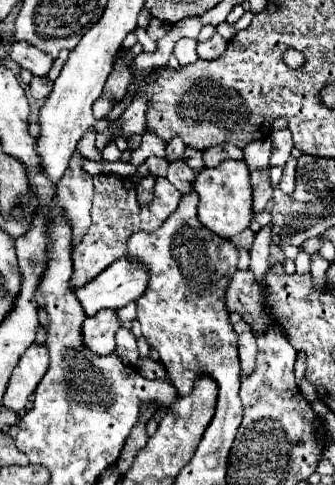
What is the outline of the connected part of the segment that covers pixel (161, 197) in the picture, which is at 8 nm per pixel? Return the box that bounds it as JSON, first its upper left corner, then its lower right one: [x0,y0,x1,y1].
[70,175,180,287]

